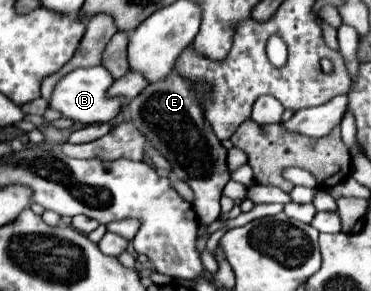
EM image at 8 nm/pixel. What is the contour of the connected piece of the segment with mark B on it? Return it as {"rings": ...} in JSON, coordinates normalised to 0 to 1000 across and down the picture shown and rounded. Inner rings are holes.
{"rings":[[[275,227],[199,241],[199,247],[178,254],[167,275],[156,275],[156,289],[146,296],[146,316],[129,344],[129,371],[162,385],[173,405],[189,405],[189,412],[221,419],[221,426],[291,419],[323,385],[323,357],[329,357],[329,337],[291,337],[286,330],[286,309],[296,302],[302,282],[307,282],[307,268]]]}

